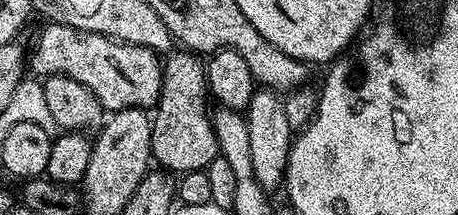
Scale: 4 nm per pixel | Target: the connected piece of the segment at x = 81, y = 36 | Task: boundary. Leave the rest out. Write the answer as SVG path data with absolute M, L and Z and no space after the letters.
M47 22L42 25L35 49L29 52L29 68L36 77L68 76L93 90L108 113L126 108L154 109L161 94L163 60L160 53L140 44L130 44L96 32L77 30L73 26Z

